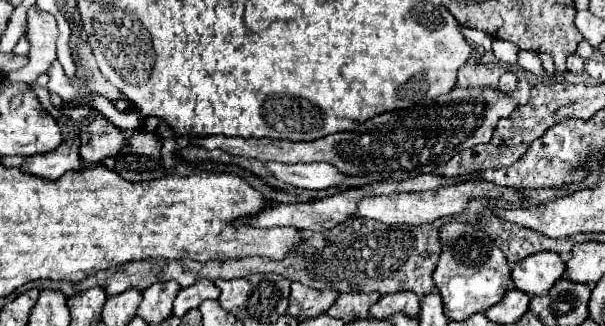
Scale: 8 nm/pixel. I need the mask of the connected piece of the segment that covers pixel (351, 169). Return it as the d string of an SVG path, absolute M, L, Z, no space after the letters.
M522 77L514 93L502 93L486 87L454 87L448 95L426 99L410 109L376 115L356 131L332 133L316 141L282 141L282 139L230 139L230 137L198 137L196 143L206 149L222 149L230 155L254 157L260 161L280 163L314 163L324 161L350 177L368 177L374 181L408 179L420 173L432 173L440 163L446 163L456 153L488 143L492 129L500 117L508 117L518 105L530 97L530 83Z

